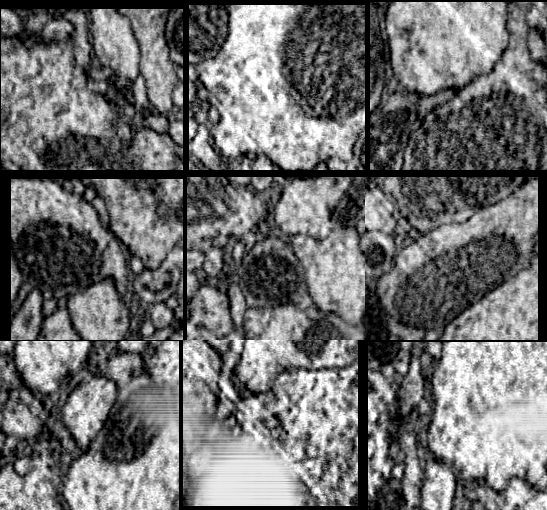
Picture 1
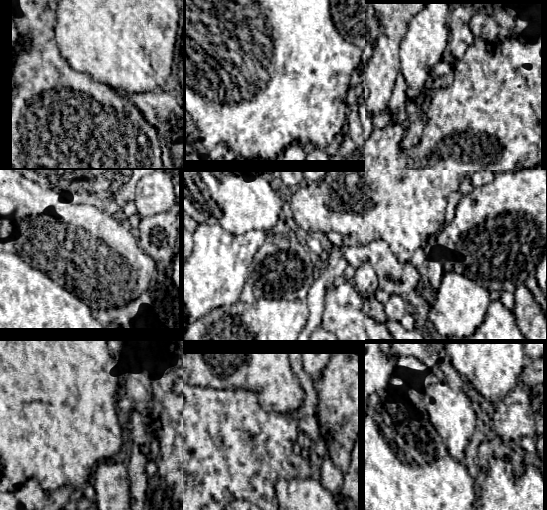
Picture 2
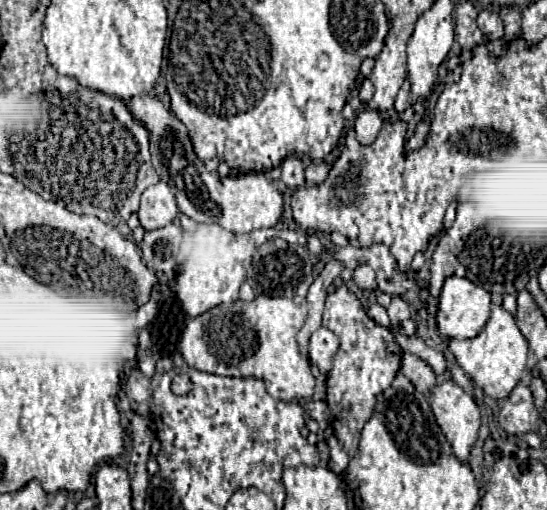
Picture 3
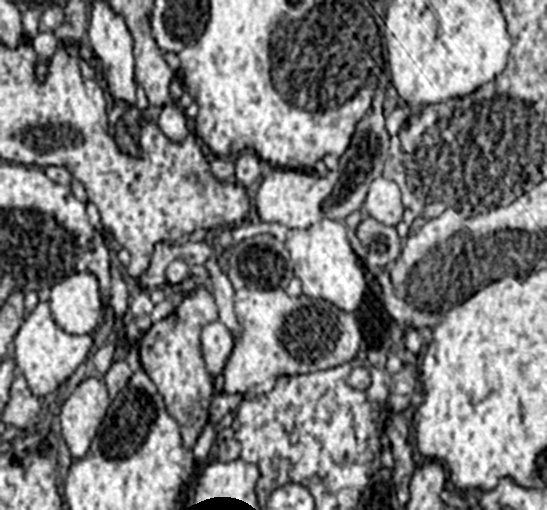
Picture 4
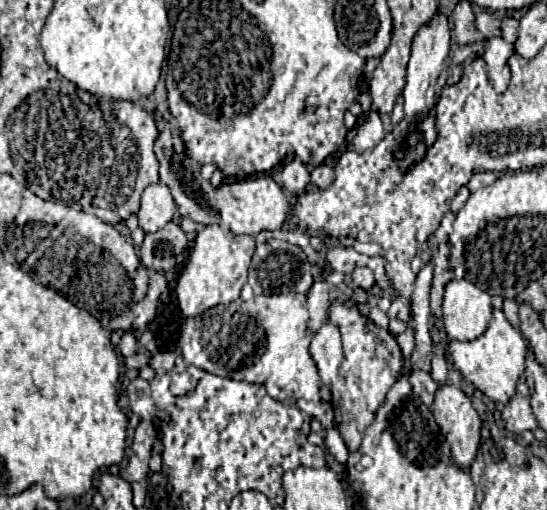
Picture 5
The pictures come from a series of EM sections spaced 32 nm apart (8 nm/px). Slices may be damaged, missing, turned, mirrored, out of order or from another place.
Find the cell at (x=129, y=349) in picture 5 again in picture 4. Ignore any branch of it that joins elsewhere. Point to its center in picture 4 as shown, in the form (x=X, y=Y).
(x=412, y=342)

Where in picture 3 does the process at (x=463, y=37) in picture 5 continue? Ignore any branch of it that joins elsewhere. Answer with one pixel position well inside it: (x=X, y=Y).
(x=468, y=34)

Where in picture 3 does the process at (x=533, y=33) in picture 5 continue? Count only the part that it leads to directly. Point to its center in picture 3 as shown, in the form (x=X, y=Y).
(x=538, y=18)

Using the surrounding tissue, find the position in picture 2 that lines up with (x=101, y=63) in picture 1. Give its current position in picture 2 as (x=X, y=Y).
(x=438, y=59)

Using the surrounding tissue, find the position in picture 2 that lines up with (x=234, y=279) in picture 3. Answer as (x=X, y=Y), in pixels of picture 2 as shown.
(x=235, y=280)

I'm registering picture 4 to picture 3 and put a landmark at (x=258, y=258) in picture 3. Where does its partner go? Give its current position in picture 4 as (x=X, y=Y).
(x=282, y=252)

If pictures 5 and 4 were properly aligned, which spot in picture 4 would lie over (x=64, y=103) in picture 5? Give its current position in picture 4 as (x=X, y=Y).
(x=488, y=109)

